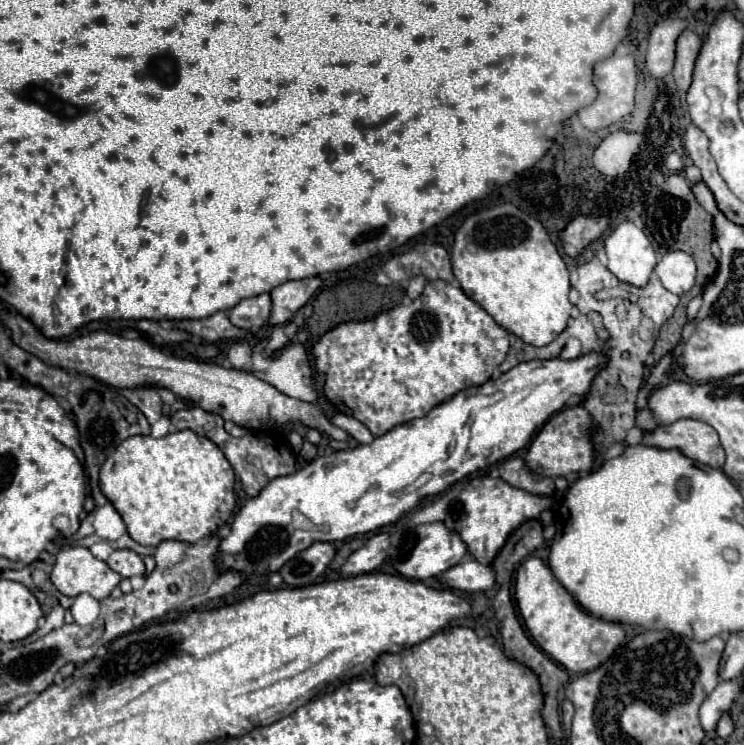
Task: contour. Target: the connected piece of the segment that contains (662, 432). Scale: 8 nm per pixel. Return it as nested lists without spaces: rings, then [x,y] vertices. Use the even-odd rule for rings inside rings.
[[[679,419],[665,429],[657,427],[653,433],[643,435],[643,445],[653,445],[657,449],[679,449],[685,457],[713,469],[721,469],[725,463],[725,453],[715,429],[695,419]]]

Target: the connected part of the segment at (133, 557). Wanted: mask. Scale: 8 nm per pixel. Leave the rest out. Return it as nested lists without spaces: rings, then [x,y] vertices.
[[[115,549],[109,559],[107,559],[107,565],[117,571],[121,577],[133,577],[133,575],[139,575],[143,577],[145,575],[145,565],[143,565],[143,559],[131,551],[131,549]]]

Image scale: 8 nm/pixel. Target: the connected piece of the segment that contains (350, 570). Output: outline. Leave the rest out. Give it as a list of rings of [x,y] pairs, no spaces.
[[[379,533],[379,535],[371,537],[361,549],[351,553],[351,557],[339,569],[339,575],[341,577],[355,577],[355,575],[375,571],[385,561],[387,549],[389,549],[389,535],[387,533]]]

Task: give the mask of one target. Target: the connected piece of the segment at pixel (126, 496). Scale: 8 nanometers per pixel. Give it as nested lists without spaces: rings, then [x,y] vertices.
[[[189,429],[169,433],[161,439],[155,439],[151,435],[133,435],[125,439],[107,457],[99,471],[99,489],[115,507],[115,511],[123,517],[129,537],[149,547],[157,547],[161,541],[167,539],[185,541],[193,545],[207,535],[215,535],[219,527],[223,527],[233,515],[233,483],[235,473],[229,461],[223,457],[223,451],[215,443],[207,441],[207,437],[199,437]]]

